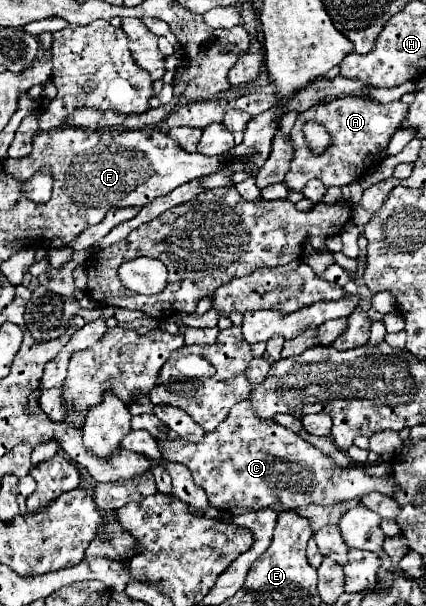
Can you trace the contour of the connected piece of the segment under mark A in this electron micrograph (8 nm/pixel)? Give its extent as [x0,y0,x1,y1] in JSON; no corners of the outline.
[284,95,408,191]

